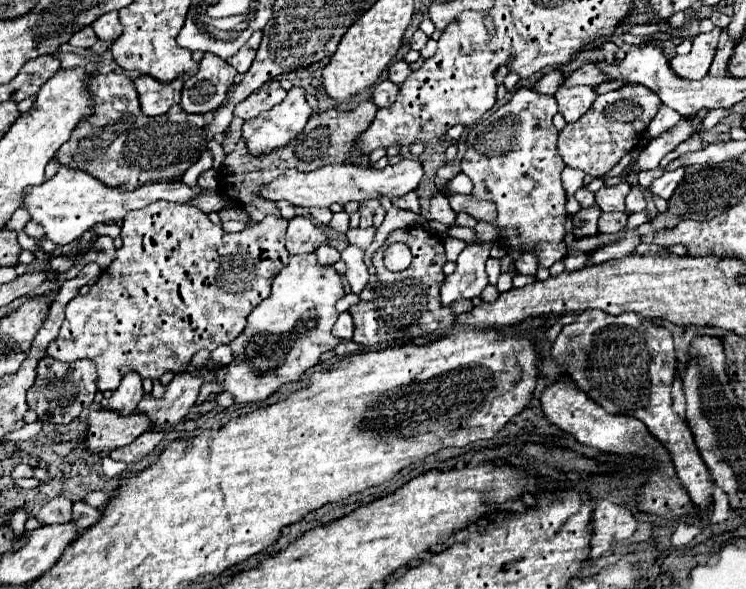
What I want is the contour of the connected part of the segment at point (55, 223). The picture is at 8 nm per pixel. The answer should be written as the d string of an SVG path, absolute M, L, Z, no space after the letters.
M60 167L58 173L44 181L38 187L30 187L26 197L24 197L24 207L32 215L36 223L40 223L46 231L46 237L58 245L68 245L76 239L80 239L94 223L106 223L106 221L122 221L128 211L142 209L158 199L164 201L176 201L176 203L188 203L198 189L192 189L184 185L182 181L178 183L150 183L142 185L140 189L134 191L120 191L104 185L102 181L94 179L90 173L82 169L72 169L72 167Z

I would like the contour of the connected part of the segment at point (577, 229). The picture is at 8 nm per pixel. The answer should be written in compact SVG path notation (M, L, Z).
M594 205L594 207L588 207L588 209L580 209L576 215L574 215L574 237L576 239L582 239L582 237L590 237L590 235L596 235L598 233L598 217L602 215L600 207Z

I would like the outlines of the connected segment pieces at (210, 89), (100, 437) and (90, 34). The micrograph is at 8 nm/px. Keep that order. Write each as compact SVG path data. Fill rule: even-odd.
M206 53L200 61L200 71L184 81L182 107L188 113L208 113L218 109L236 73L238 71L224 59Z
M108 409L90 411L84 449L88 449L90 453L110 453L112 449L132 443L148 429L150 421L146 415L140 413L122 417Z
M84 27L84 29L76 31L76 33L70 37L68 43L70 43L72 47L82 47L82 49L86 49L86 47L92 47L96 41L98 41L96 33L94 33L90 27Z

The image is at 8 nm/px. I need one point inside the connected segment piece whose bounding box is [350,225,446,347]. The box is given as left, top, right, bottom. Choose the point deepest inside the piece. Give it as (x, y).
(391, 304)

